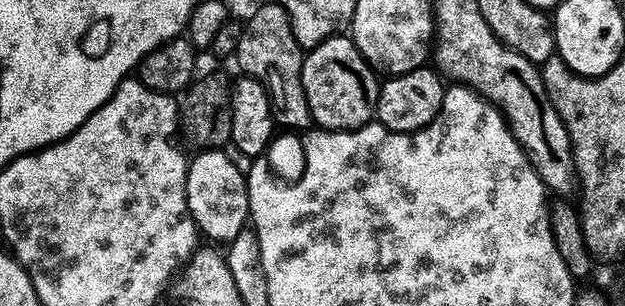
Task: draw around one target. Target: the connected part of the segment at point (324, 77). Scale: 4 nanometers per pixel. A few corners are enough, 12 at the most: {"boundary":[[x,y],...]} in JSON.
{"boundary":[[351,36],[307,50],[302,91],[319,128],[373,120],[381,82]]}

